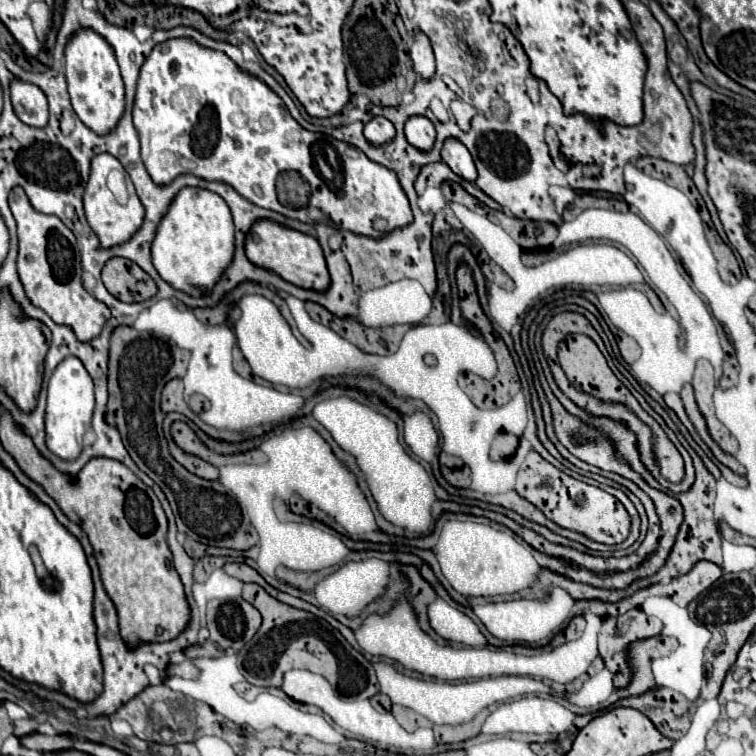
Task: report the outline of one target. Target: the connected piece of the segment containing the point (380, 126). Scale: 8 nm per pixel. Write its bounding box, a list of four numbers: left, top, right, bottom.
[364,116,396,146]

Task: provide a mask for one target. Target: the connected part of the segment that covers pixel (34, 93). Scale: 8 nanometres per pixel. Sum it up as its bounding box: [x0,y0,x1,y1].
[10,80,48,128]

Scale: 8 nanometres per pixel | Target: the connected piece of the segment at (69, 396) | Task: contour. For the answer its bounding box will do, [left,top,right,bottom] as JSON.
[46,356,94,462]

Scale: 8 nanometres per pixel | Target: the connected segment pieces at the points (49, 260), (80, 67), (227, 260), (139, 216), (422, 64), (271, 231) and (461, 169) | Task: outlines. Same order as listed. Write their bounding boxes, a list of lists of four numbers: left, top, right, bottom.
[[10,188,110,342],[64,30,124,134],[152,188,234,298],[84,154,144,248],[410,34,436,80],[246,220,330,290],[442,138,476,182]]

